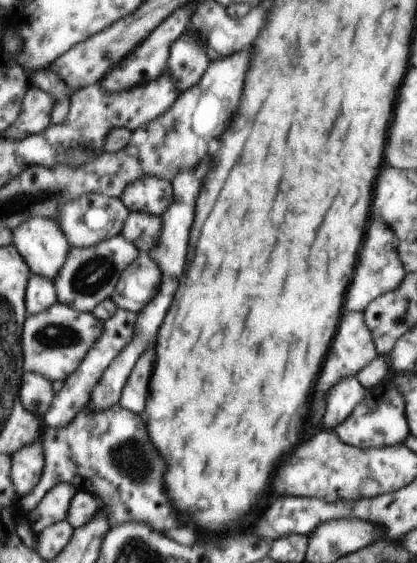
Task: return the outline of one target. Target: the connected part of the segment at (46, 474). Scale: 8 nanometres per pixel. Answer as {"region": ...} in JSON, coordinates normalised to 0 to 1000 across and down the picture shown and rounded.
{"region":[[[288,718],[249,732],[201,728],[158,760],[108,760],[101,778],[110,813],[103,842],[82,870],[46,885],[53,913],[67,917],[120,867],[158,856],[245,892],[264,934],[326,924],[350,927],[374,945],[393,945],[436,931],[427,909],[403,892],[393,867],[398,821],[374,806],[369,789],[350,771],[350,750],[336,746],[336,739]]]}

